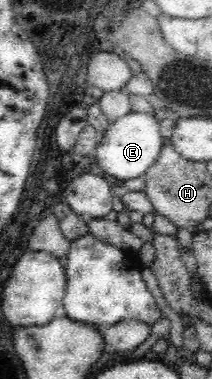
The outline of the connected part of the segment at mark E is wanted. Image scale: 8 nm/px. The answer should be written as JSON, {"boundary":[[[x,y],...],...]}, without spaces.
{"boundary":[[[133,112],[121,116],[118,120],[109,123],[96,146],[98,166],[110,176],[118,180],[144,177],[145,172],[156,162],[162,146],[164,136],[160,132],[160,123],[154,112]]]}

